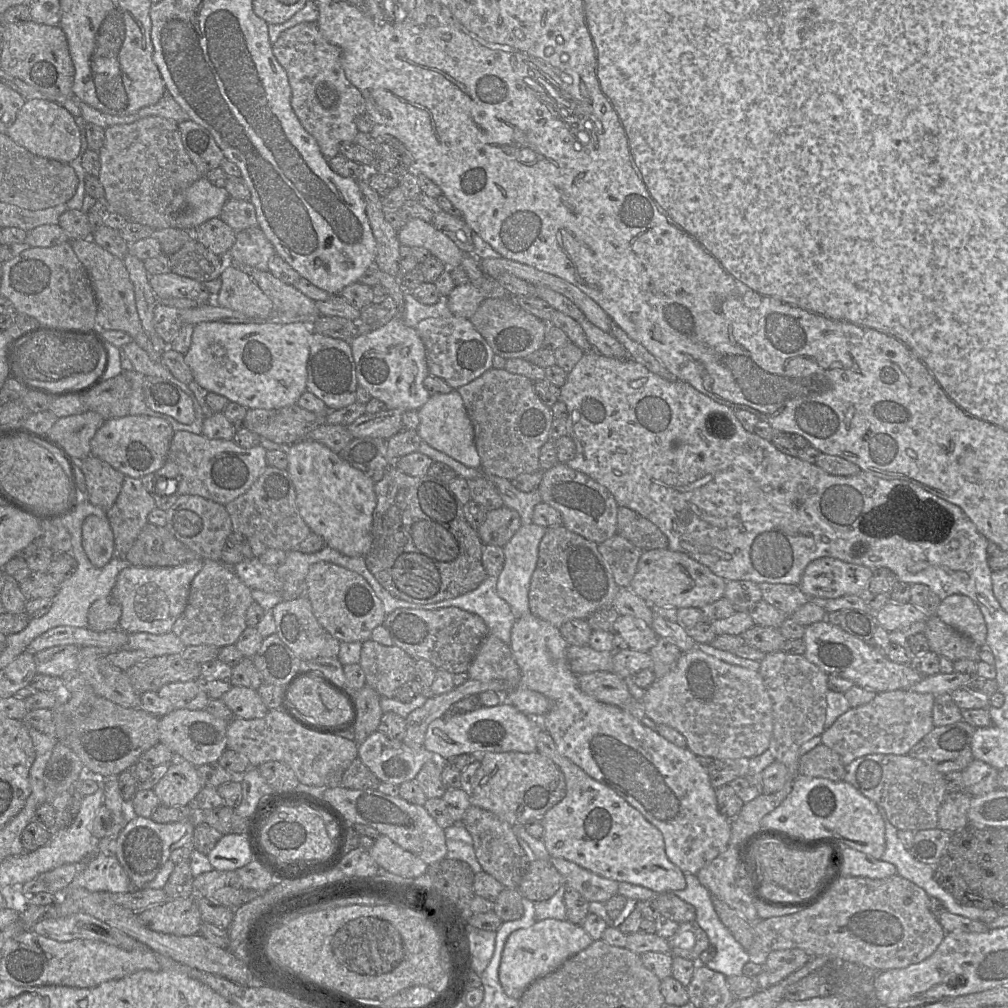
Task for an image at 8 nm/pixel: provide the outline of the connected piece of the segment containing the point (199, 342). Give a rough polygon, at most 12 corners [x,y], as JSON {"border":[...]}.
{"border":[[302,322],[194,325],[193,380],[248,409],[297,404]]}

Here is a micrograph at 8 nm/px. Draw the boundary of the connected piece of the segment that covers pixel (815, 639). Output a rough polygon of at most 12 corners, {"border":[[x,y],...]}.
{"border":[[827,620],[806,626],[804,656],[877,693],[924,678]]}

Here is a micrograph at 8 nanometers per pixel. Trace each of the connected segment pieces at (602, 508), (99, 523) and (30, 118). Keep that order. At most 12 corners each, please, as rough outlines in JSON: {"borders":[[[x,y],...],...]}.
{"borders":[[[557,463],[542,502],[562,525],[600,544],[617,534],[619,505],[588,475]],[[89,515],[82,546],[93,566],[115,556],[107,517]],[[26,100],[6,134],[43,158],[80,152],[75,117],[60,103]]]}

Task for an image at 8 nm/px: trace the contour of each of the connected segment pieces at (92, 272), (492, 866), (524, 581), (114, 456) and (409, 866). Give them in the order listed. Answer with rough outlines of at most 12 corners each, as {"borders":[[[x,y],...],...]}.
{"borders":[[[70,241],[97,302],[96,327],[123,331],[161,361],[136,309],[123,260]],[[469,806],[461,823],[482,870],[518,889],[530,862],[512,827]],[[522,525],[503,547],[497,593],[517,616],[529,589],[546,528]],[[147,415],[106,420],[90,452],[140,479],[164,465],[171,424]],[[385,835],[368,852],[402,877],[427,871],[425,862]]]}

